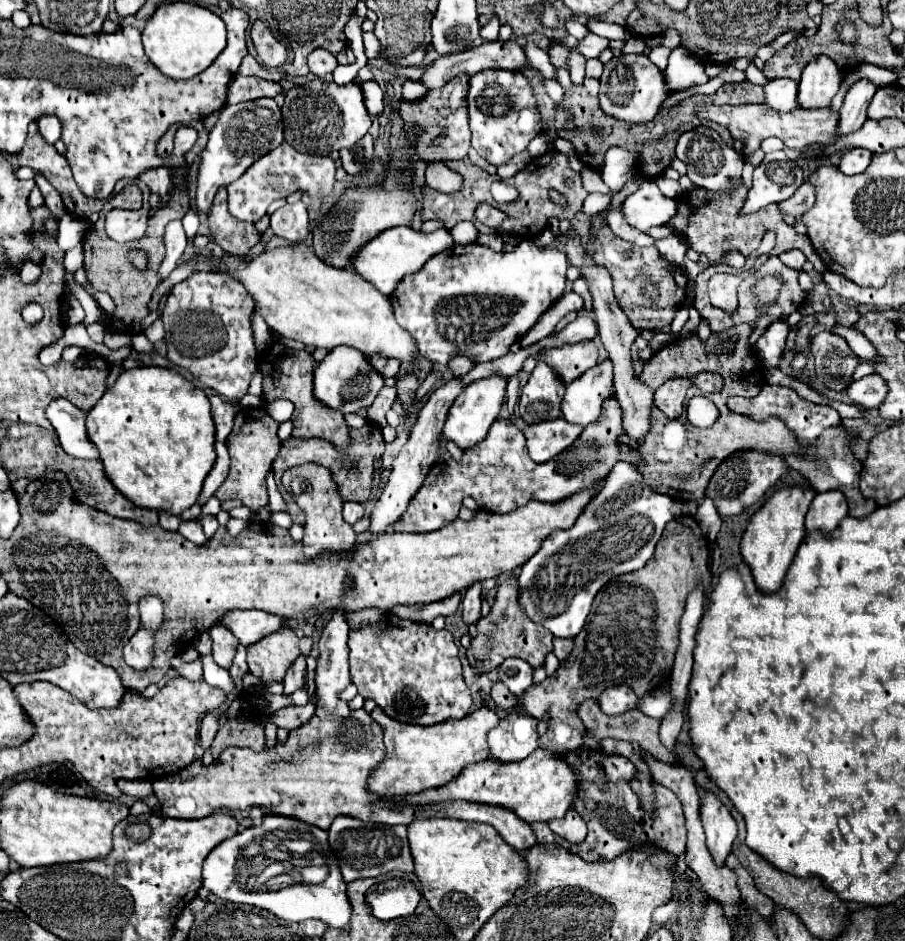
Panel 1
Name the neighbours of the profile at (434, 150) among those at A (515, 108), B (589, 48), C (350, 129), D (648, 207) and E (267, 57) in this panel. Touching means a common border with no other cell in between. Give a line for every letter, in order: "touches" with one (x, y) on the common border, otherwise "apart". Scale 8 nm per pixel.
A: touches (468, 112)
B: apart
C: apart
D: apart
E: apart

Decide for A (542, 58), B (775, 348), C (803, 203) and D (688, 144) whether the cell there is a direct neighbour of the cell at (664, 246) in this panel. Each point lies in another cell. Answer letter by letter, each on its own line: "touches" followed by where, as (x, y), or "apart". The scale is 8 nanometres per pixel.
A: apart
B: apart
C: apart
D: apart

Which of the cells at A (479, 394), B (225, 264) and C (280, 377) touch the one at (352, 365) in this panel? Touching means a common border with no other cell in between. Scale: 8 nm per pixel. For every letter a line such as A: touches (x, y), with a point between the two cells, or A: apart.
A: apart
B: touches (350, 347)
C: touches (320, 400)

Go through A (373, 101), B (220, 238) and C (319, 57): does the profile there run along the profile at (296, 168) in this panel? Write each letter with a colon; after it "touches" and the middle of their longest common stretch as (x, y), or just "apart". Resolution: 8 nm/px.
A: apart
B: touches (230, 212)
C: apart

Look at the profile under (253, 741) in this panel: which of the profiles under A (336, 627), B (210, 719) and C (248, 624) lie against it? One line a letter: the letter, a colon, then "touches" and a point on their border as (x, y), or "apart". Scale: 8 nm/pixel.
A: touches (239, 747)
B: touches (216, 731)
C: apart

